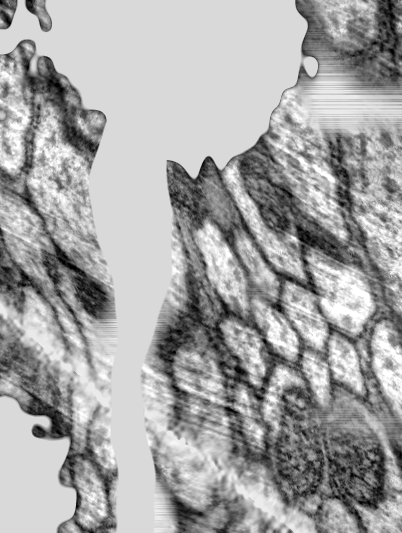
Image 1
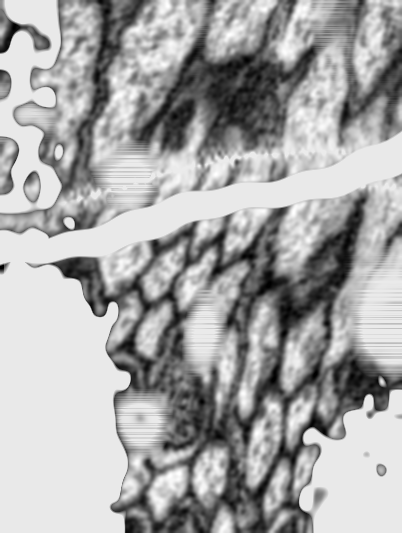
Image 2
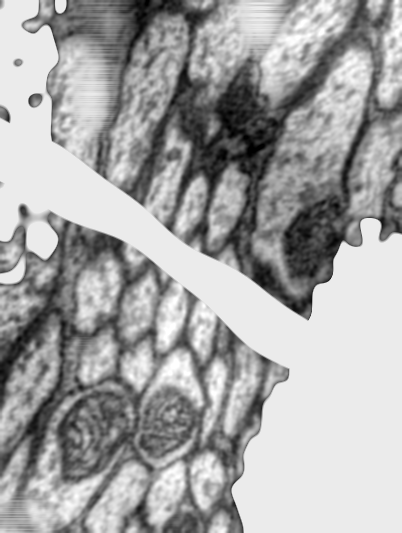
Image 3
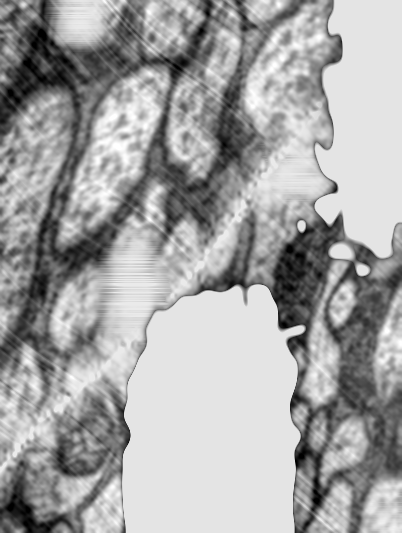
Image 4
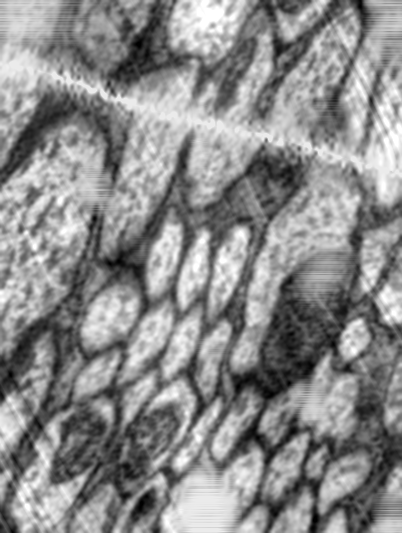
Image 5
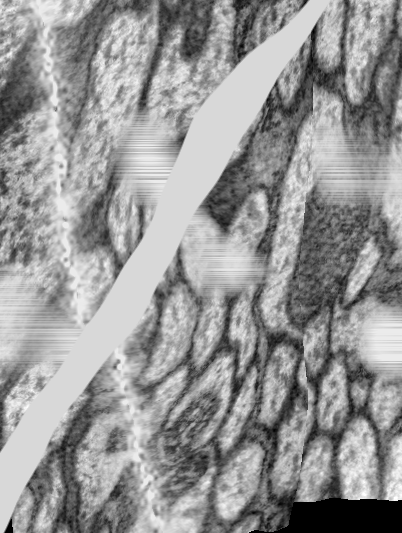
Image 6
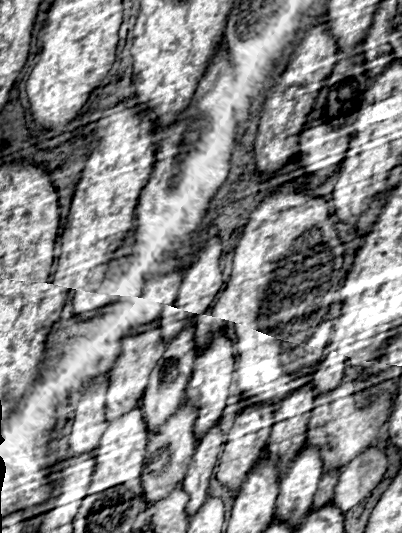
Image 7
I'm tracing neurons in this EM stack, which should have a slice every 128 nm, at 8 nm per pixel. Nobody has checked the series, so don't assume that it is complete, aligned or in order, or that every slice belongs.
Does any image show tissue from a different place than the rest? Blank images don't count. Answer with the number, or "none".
none

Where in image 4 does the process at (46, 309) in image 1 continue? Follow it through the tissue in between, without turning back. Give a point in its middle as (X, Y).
(343, 303)

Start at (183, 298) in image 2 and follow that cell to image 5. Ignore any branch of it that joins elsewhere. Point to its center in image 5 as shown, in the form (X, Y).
(186, 340)

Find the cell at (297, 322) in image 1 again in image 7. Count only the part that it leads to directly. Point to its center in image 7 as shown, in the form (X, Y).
(129, 379)

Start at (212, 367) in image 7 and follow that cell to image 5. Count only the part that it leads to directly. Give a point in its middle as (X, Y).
(213, 346)

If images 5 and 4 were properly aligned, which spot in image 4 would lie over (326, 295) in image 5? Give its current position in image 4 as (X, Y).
(316, 269)

